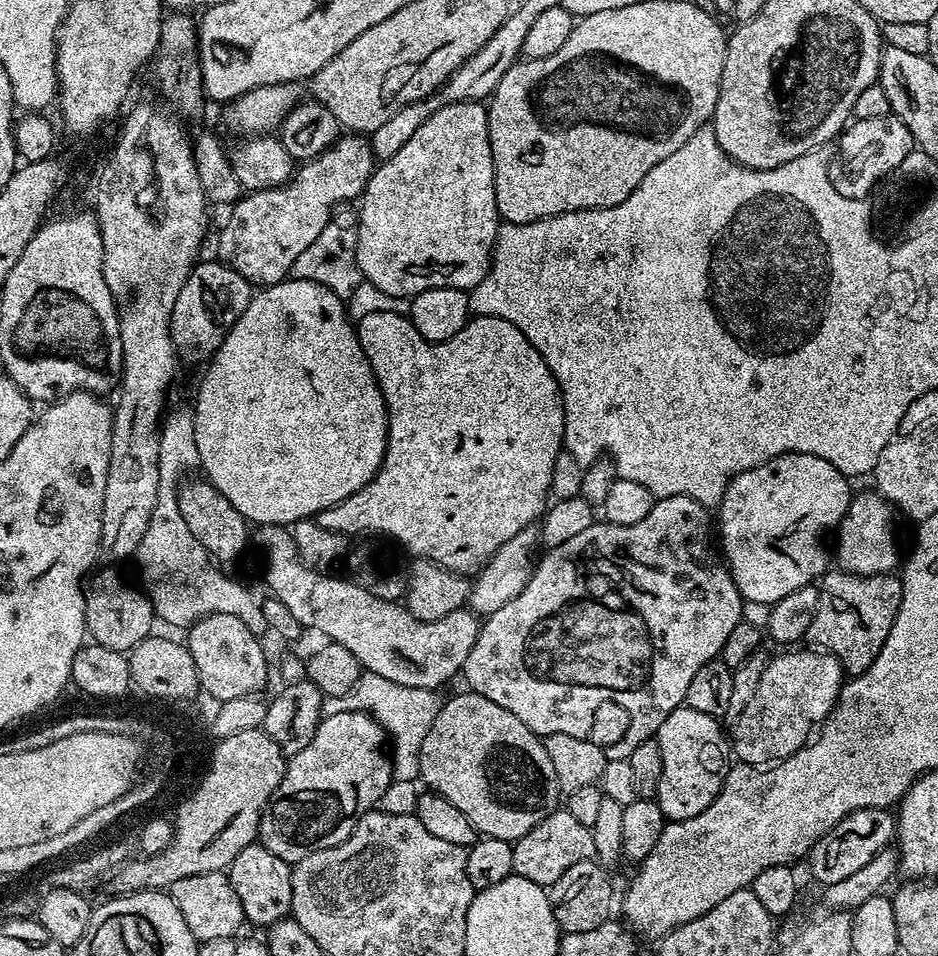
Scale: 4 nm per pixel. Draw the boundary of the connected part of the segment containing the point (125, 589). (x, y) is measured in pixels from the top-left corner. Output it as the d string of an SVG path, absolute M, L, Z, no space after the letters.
M104 567L108 568L102 569L100 573L97 571L95 575L91 577L90 583L87 585L84 594L84 626L87 635L91 637L95 643L106 646L115 652L123 652L127 654L131 652L134 646L138 646L138 642L142 642L148 636L153 635L154 628L152 628L152 622L154 623L154 615L152 604L145 593L141 591L136 584L135 586L127 584L127 582L112 569L115 567Z

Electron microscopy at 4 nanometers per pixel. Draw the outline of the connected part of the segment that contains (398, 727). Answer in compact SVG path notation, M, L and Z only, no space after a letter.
M373 672L361 673L357 684L342 696L325 696L323 717L346 712L368 712L384 728L390 743L393 779L417 781L421 770L421 746L443 704L435 689L401 686Z

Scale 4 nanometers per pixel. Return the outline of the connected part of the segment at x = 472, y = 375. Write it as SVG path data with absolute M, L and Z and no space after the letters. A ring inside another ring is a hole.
M396 312L382 314L366 314L366 318L355 321L356 337L366 354L376 376L376 384L382 390L384 404L388 408L388 445L384 448L384 457L374 478L362 490L350 494L342 502L322 510L314 518L318 526L326 530L334 530L341 534L348 532L389 532L404 548L409 548L420 560L430 560L439 568L461 574L475 574L484 567L485 562L502 546L502 542L510 542L514 534L533 527L543 517L549 503L551 490L551 474L555 459L564 448L564 399L560 393L558 382L546 366L542 354L530 346L526 334L518 330L510 322L497 316L472 316L468 323L454 334L454 338L431 344L424 340L418 330L414 330L408 316L400 316Z

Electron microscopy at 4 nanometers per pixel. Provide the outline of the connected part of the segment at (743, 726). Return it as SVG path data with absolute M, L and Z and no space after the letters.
M784 650L781 651L784 652L781 656L773 655L769 659L766 670L762 670L758 690L754 690L754 698L750 698L750 706L746 706L746 710L742 710L742 714L731 725L730 748L735 759L741 764L768 766L773 762L793 756L799 748L803 748L805 744L809 743L810 737L836 707L840 689L846 683L846 673L840 667L836 657L824 650L796 651L800 650Z

